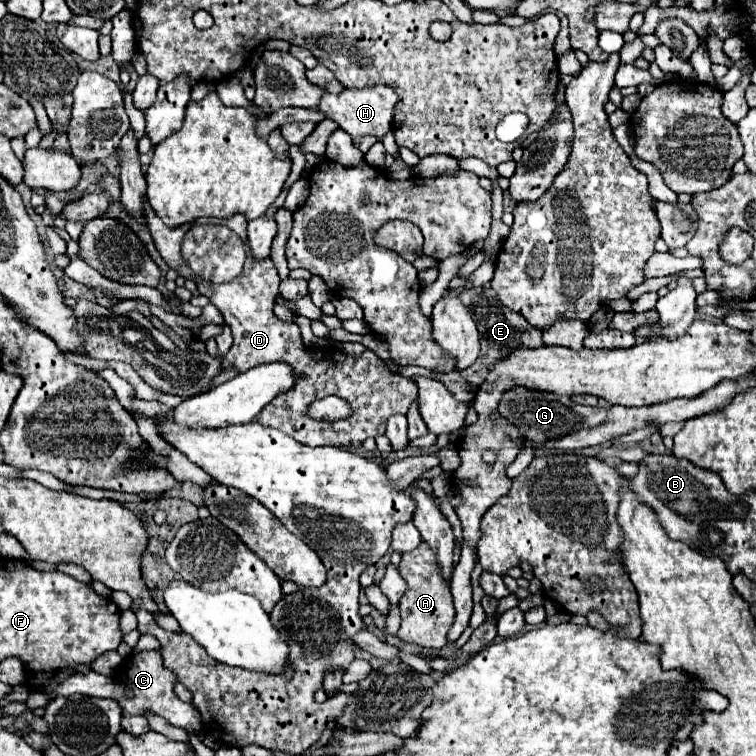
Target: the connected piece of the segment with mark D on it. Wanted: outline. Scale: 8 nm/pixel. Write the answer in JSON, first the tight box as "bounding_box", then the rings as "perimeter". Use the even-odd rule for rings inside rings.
{"bounding_box":[146,203,418,449],"perimeter":[[[146,203],[146,225],[166,265],[178,271],[178,275],[182,275],[184,279],[192,279],[198,285],[200,295],[206,295],[230,325],[234,345],[222,357],[224,369],[236,369],[238,373],[244,373],[264,363],[282,361],[290,365],[294,373],[298,373],[298,381],[294,383],[294,389],[280,393],[278,397],[274,397],[274,401],[270,401],[270,405],[266,405],[266,409],[262,409],[260,417],[256,419],[260,425],[280,429],[290,437],[294,437],[298,443],[304,443],[308,447],[330,445],[330,447],[358,449],[368,437],[384,435],[386,421],[394,413],[400,415],[408,413],[410,405],[416,401],[418,395],[418,387],[412,379],[390,373],[390,369],[386,369],[386,363],[368,349],[362,355],[346,355],[334,345],[306,347],[300,337],[300,327],[296,323],[282,323],[274,315],[272,309],[278,297],[280,277],[270,259],[252,261],[252,257],[248,257],[242,273],[234,281],[222,285],[210,285],[208,281],[194,277],[194,273],[190,273],[190,269],[182,265],[182,257],[178,257],[178,245],[182,243],[182,229],[186,229],[186,225],[178,229],[168,229],[156,217],[156,213],[150,209],[148,203]],[[326,395],[342,397],[350,405],[350,409],[354,409],[354,413],[342,421],[312,421],[312,417],[306,417],[308,405]]]}

